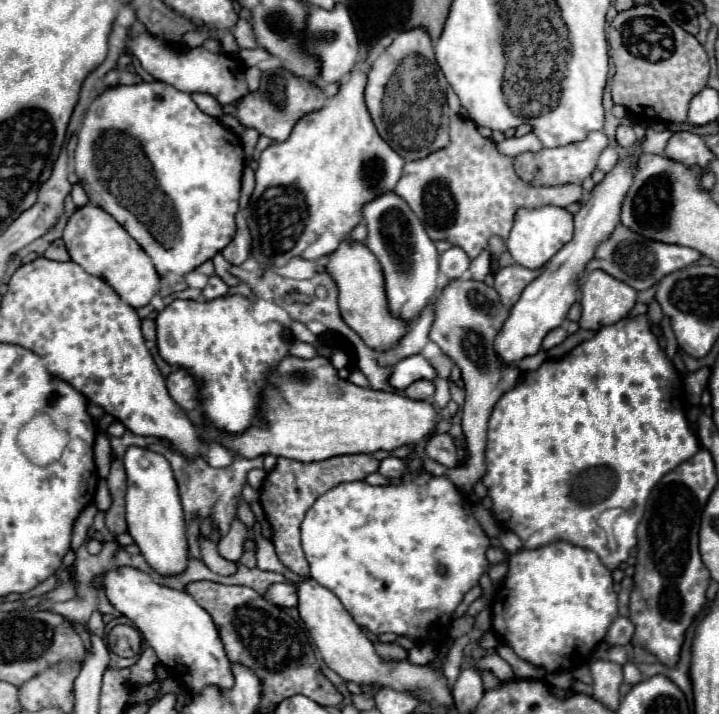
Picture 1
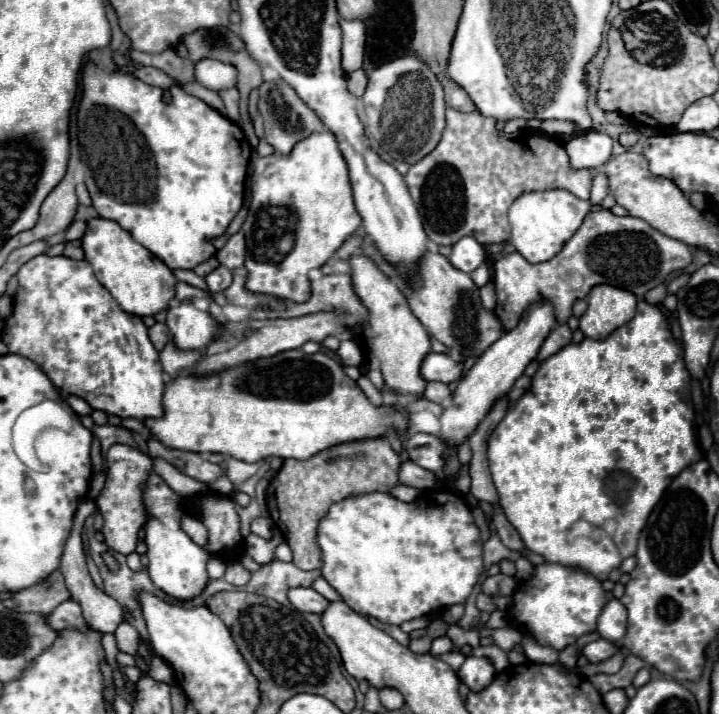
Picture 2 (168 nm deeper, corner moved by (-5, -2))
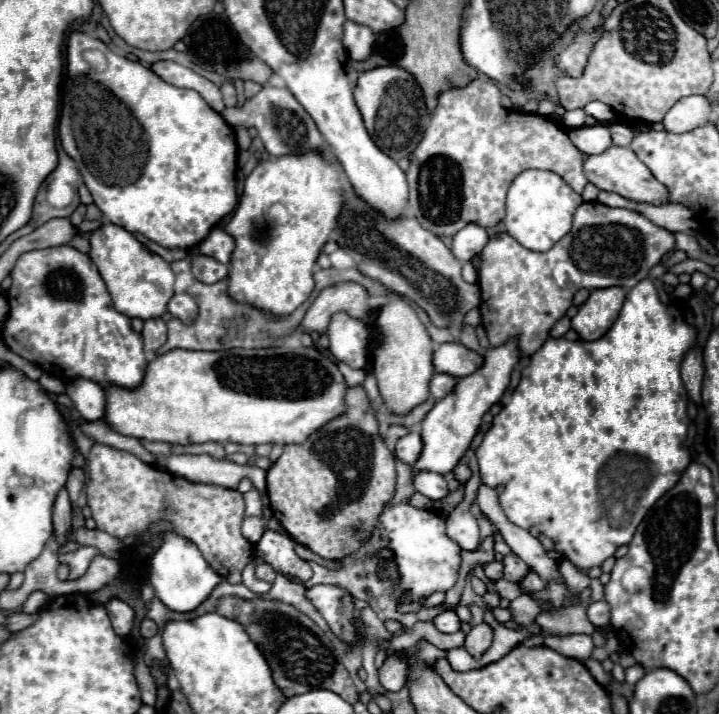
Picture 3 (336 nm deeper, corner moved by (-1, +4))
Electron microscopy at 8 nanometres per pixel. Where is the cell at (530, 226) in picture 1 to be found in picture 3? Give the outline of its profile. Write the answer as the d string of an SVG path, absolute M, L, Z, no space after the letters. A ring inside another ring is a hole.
M525 170L509 186L505 230L525 248L533 252L547 252L569 230L577 206L583 202L581 194L571 190L563 178L547 170Z

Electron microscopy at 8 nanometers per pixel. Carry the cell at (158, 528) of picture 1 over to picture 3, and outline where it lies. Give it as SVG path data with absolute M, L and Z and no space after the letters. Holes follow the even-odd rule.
M167 534L165 536L159 550L149 558L147 574L149 574L149 582L155 590L155 596L173 612L195 610L201 602L205 602L209 598L211 590L223 580L205 562L199 548L193 542L189 542L187 538L177 536L177 534Z

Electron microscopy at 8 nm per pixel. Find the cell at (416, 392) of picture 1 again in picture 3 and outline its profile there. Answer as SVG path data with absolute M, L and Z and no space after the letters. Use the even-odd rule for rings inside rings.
M435 374L433 380L431 380L431 384L429 384L431 394L439 400L439 398L451 394L451 390L455 388L455 382L457 382L457 380L451 378L451 374Z

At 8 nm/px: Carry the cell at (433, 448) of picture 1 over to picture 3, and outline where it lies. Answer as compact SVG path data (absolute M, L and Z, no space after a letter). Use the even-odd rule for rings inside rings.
M409 432L407 436L403 436L397 446L395 446L395 456L405 462L405 464L413 464L419 454L421 454L421 448L423 448L423 442L421 442L421 436L415 434L415 432Z

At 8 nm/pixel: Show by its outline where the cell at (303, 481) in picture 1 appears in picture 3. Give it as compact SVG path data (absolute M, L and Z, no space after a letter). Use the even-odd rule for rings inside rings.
M361 386L347 390L347 394L345 394L345 412L339 418L333 418L331 422L327 422L327 426L321 426L319 430L315 430L315 434L311 434L311 438L307 438L307 442L301 442L299 446L285 446L279 460L267 470L267 494L269 494L271 510L273 510L275 518L281 522L281 526L287 530L287 534L295 542L311 548L315 554L319 554L323 558L333 558L333 560L343 560L345 556L351 556L353 552L357 552L371 538L371 532L377 526L377 518L383 512L385 504L393 498L393 492L395 492L395 456L387 450L387 446L383 444L383 440L379 436L377 418L373 416L371 402L367 400L365 390Z

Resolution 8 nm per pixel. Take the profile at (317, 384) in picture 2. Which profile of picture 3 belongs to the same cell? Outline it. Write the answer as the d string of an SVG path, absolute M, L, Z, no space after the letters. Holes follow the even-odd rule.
M285 344L267 350L195 352L169 350L147 362L145 378L137 388L107 386L103 420L115 432L139 440L191 444L191 442L237 442L237 444L301 444L309 434L345 412L345 380L337 364L315 348Z

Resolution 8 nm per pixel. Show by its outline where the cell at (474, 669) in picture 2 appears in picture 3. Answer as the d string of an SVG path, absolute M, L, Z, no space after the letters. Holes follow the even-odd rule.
M481 622L481 624L473 626L471 632L465 636L465 650L471 656L479 658L491 646L491 642L493 642L493 628L489 624Z

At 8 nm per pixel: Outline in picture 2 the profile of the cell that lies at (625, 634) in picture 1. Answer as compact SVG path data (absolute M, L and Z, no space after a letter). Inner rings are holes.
M617 598L609 600L609 604L603 608L597 622L597 632L609 642L619 642L627 634L627 610Z

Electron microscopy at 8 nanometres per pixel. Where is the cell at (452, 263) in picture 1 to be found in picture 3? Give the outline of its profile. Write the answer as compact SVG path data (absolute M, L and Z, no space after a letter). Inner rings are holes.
M465 226L463 230L459 230L455 236L453 236L453 246L451 246L451 252L459 258L459 260L471 260L473 256L477 256L483 246L487 244L487 232L485 228L481 226Z

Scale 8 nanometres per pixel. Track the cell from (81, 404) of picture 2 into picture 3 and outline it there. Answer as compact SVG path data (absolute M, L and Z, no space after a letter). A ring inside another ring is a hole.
M43 373L41 378L39 378L39 384L41 384L42 388L50 393L56 394L64 394L65 393L65 385L64 383L49 373Z

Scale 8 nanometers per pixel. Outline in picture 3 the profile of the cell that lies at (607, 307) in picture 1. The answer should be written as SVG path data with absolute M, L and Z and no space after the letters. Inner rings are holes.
M619 286L593 290L589 300L573 316L573 330L581 340L599 340L613 326L623 300L625 290Z

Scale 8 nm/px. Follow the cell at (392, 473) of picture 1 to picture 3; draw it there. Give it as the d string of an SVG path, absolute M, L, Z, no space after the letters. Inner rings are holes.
M419 472L417 476L413 476L413 486L417 492L421 492L423 496L427 496L433 502L443 500L449 494L445 478L435 472Z

